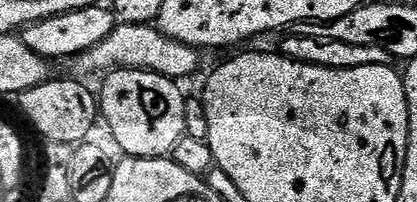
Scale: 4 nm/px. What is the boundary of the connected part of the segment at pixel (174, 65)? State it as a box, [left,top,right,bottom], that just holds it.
[70,24,201,79]

